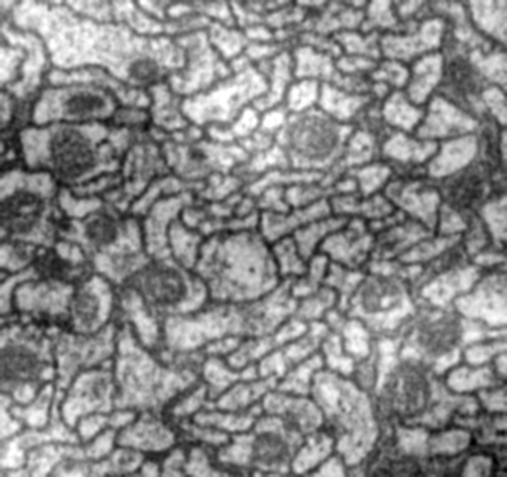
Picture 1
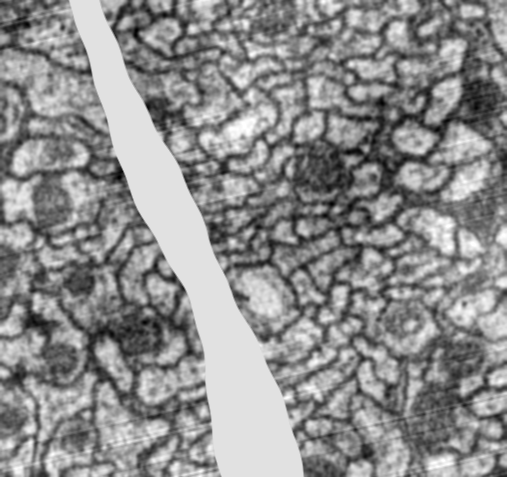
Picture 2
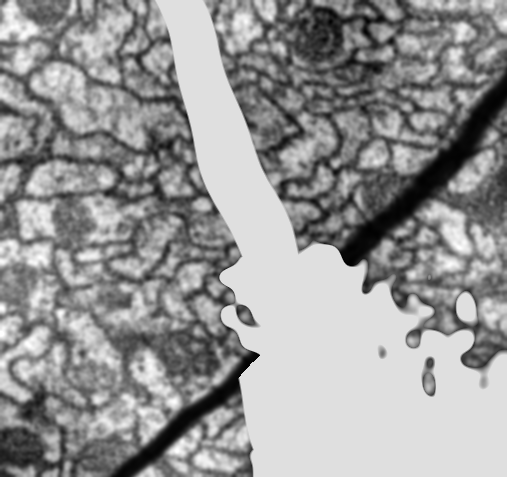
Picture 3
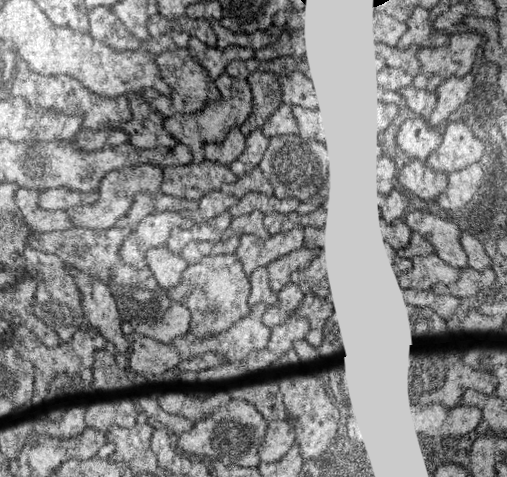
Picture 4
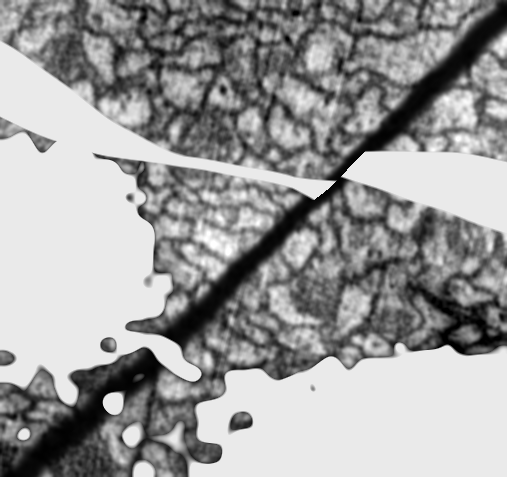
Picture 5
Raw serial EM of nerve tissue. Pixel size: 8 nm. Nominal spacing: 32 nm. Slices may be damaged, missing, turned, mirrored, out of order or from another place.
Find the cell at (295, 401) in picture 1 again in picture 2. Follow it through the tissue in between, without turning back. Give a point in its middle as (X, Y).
(342, 435)

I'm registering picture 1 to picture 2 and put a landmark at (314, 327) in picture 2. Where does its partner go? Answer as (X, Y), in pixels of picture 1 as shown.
(289, 299)

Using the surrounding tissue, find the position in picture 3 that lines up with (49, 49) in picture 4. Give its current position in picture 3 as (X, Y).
(85, 108)

